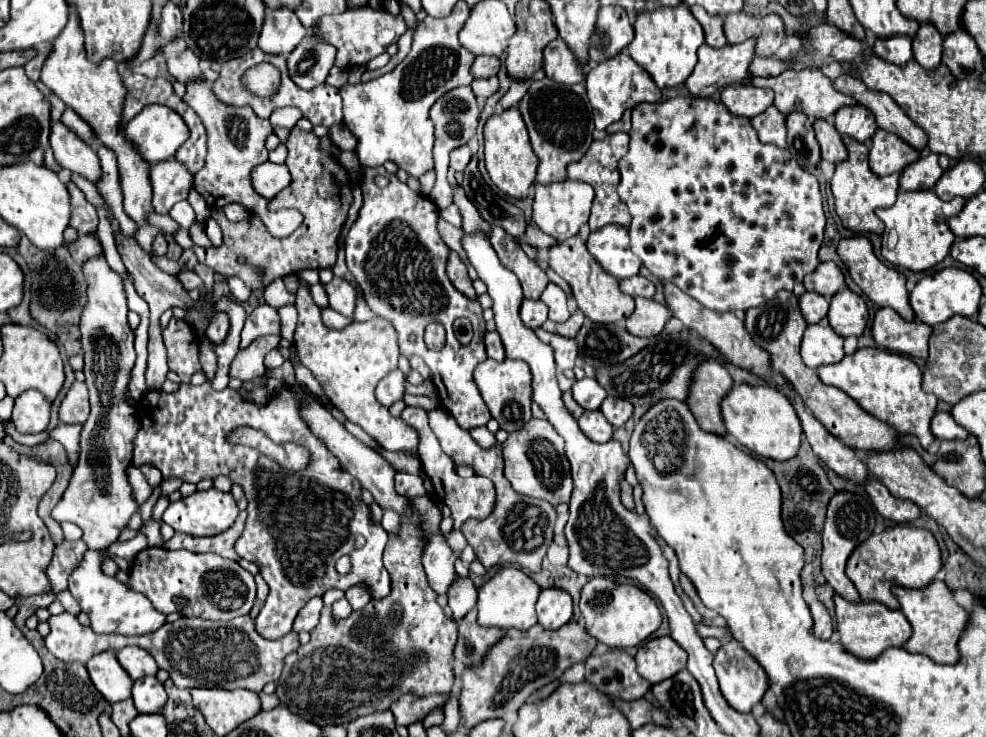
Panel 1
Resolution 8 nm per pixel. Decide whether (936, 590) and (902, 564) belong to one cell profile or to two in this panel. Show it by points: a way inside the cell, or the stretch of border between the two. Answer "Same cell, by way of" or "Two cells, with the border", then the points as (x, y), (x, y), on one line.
Two cells, with the border (900, 610), (900, 602), (898, 602), (898, 599), (891, 591), (895, 585), (906, 588), (923, 588), (932, 580), (937, 579)

